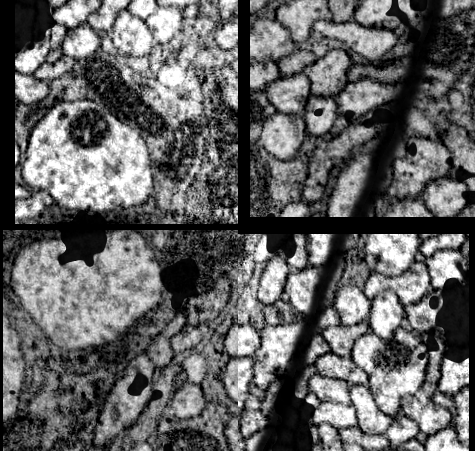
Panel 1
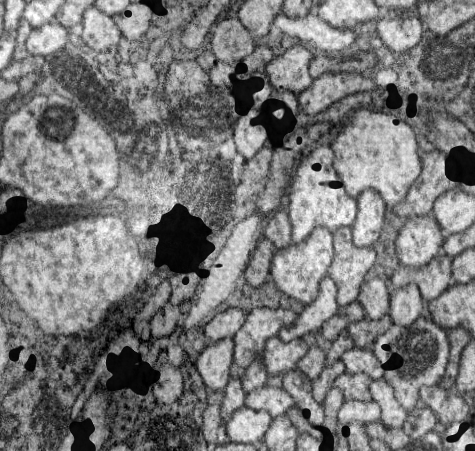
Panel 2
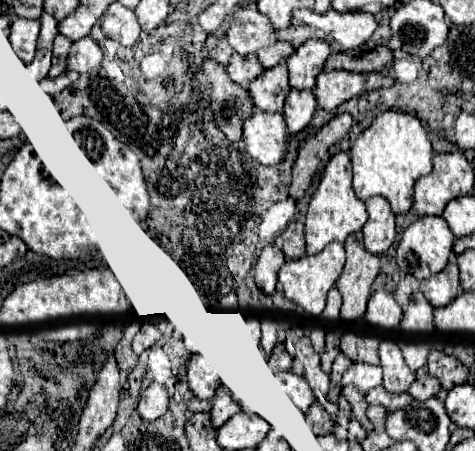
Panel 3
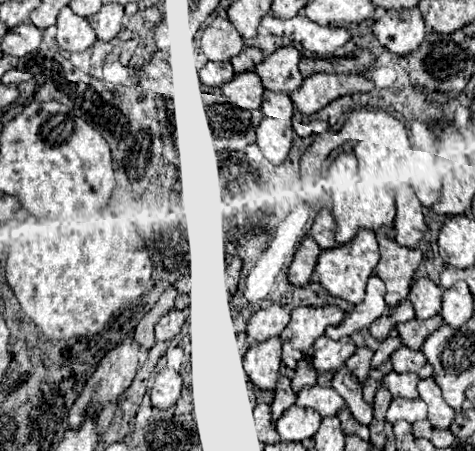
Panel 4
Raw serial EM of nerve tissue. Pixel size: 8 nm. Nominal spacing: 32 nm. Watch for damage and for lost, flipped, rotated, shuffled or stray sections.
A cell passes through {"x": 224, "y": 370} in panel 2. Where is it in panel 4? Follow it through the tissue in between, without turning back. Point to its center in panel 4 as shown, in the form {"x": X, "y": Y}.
{"x": 263, "y": 360}

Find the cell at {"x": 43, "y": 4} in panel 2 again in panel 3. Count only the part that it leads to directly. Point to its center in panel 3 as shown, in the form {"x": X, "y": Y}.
{"x": 78, "y": 26}

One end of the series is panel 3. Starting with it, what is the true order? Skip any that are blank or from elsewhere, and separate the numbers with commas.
3, 1, 4, 2

